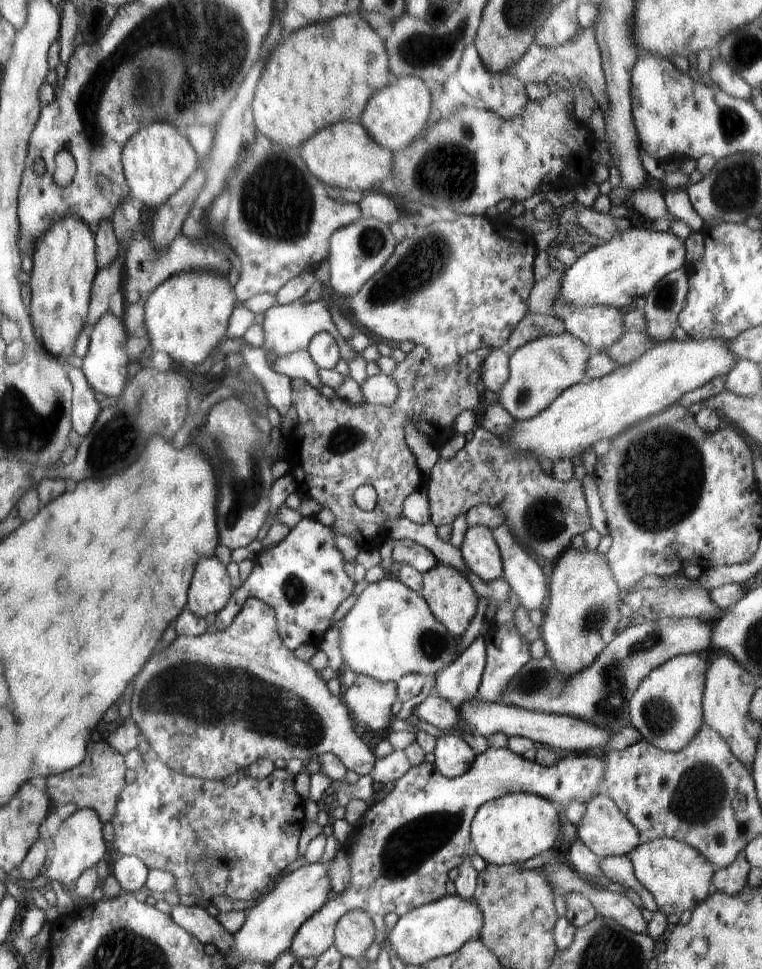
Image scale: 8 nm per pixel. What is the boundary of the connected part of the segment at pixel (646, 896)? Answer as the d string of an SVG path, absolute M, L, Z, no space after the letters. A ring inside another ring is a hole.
M607 856L598 862L602 874L616 884L622 884L624 888L634 890L642 898L643 907L648 908L650 912L656 912L656 902L654 897L638 882L632 862L628 856Z

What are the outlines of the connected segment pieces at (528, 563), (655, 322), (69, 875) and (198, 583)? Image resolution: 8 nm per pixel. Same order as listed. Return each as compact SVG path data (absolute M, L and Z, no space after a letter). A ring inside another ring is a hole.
M507 525L498 526L491 530L499 546L504 565L503 575L510 585L511 592L518 596L519 606L527 612L538 610L546 596L546 576L534 556L524 550L514 538Z
M682 265L664 275L652 292L645 296L646 304L643 310L648 322L646 333L655 342L674 339L678 314L682 312L688 296L688 275L688 271Z
M88 807L76 808L61 822L58 833L51 839L50 845L50 864L43 870L43 878L48 882L58 881L68 888L76 882L84 870L96 867L106 854L106 844L102 838L102 819Z
M218 557L198 562L194 580L188 590L188 608L196 618L220 612L234 592L226 565Z

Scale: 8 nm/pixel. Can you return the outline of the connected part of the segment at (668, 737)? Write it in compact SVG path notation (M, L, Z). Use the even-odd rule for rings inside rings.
M698 653L682 654L667 660L640 681L627 704L631 725L642 739L666 751L688 746L703 725L702 696L708 664Z

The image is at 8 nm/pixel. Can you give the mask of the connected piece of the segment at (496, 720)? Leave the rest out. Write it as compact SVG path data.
M473 699L460 704L457 709L458 728L456 730L462 736L464 734L478 734L484 738L490 737L491 734L504 734L508 738L524 736L536 745L546 745L554 751L566 750L566 752L573 752L574 754L579 750L584 752L589 748L606 747L608 738L611 736L611 732L608 732L606 728L592 726L580 718L574 718L574 716L558 716L558 714L550 714L550 712L526 710L522 707L508 706L508 704Z

